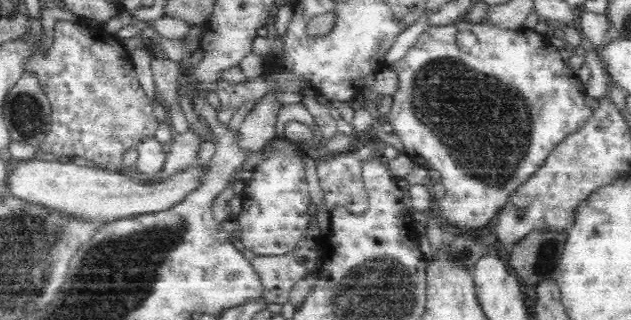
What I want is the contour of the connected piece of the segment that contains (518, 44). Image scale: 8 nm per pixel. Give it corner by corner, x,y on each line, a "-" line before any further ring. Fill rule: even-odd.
486,17
482,18
481,21
476,21
476,23
474,21
459,20
444,25
429,24
427,29
420,33
416,43
400,59
392,61
390,65
385,65
388,72
392,72
392,76
394,76
394,91
390,93
392,97
390,111
384,116
394,128
392,129
392,137
396,135
400,139
397,146
403,153
410,156
414,163
441,172
441,179
447,188
447,194
434,205
437,216
440,219
448,220
450,225
455,226
457,229
476,228
486,225
496,213
501,211
502,206
514,189
526,181
542,165
542,161
544,161
544,157
548,155
550,149
562,137
577,129
577,126
583,123
582,119
590,113
590,108
585,105
584,101
585,86
574,72
566,68
558,48
558,43
550,41
547,37
535,37
524,27
506,27
-
462,31
466,31
466,35
470,33
474,37
474,43
472,43
472,47
468,51
462,49
462,45
456,39
458,33
462,33

